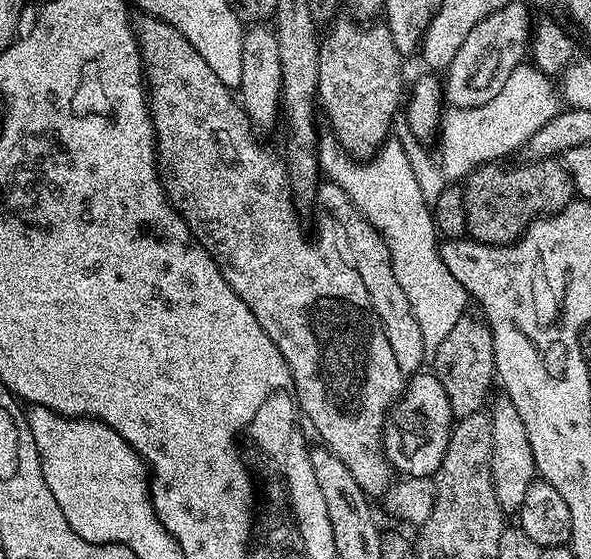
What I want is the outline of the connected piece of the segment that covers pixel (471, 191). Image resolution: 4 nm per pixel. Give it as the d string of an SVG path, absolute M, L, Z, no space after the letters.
M559 158L527 162L517 167L503 167L500 161L484 163L463 180L467 234L471 238L480 243L510 245L535 219L553 215L573 202L572 178Z

